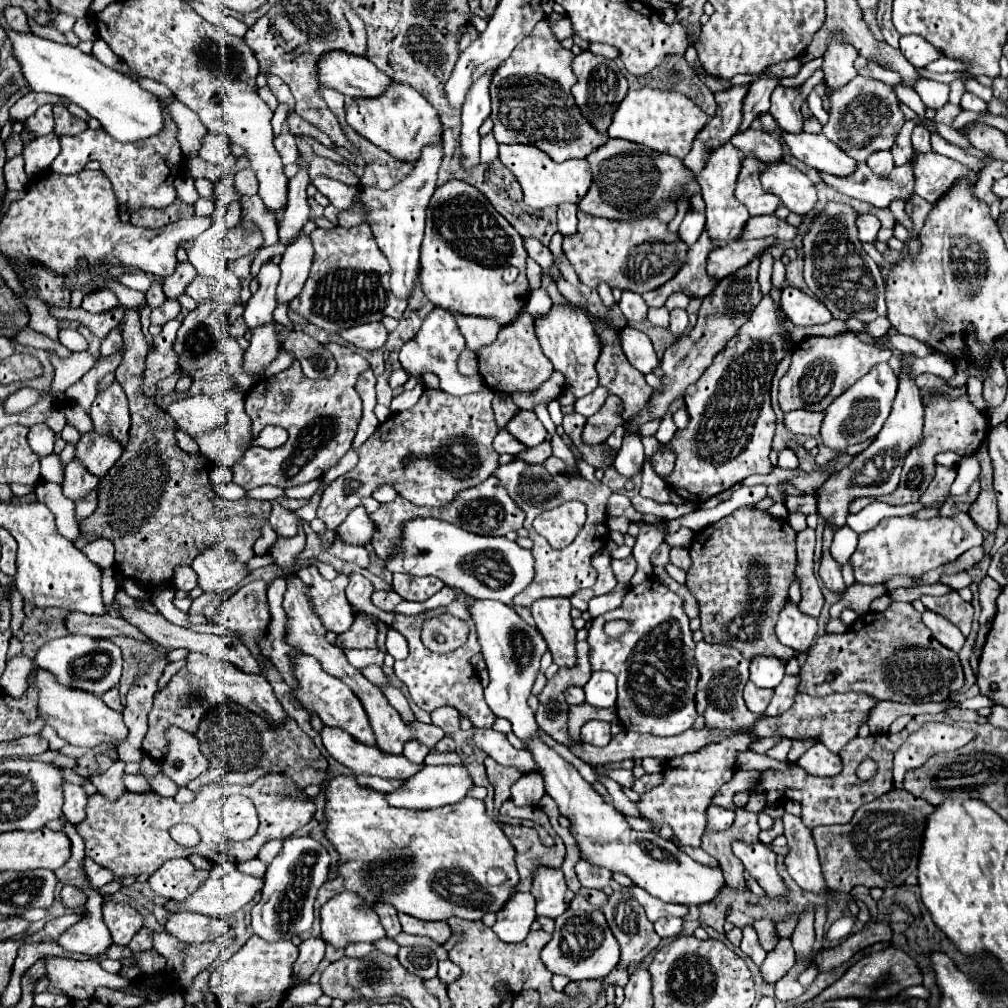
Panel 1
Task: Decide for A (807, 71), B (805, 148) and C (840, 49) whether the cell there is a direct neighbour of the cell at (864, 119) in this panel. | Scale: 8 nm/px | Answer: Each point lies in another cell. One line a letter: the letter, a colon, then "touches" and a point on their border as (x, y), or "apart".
A: apart
B: touches (839, 147)
C: touches (845, 85)

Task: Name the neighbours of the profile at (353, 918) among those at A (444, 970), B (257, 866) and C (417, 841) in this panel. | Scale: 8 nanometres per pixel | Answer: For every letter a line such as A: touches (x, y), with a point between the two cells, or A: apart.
A: apart
B: apart
C: touches (360, 895)

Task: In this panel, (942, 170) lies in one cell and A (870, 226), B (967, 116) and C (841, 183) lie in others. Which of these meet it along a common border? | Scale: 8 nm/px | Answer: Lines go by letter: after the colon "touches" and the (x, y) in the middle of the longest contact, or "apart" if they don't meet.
A: apart
B: apart
C: touches (914, 176)

